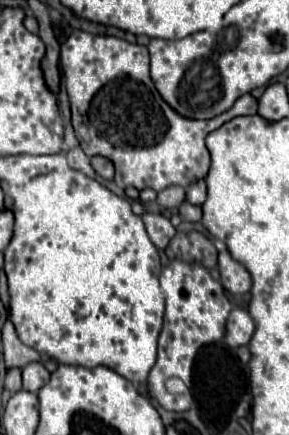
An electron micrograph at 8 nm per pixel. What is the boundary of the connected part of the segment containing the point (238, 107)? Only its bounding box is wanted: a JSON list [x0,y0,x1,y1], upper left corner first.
[61,31,257,191]

